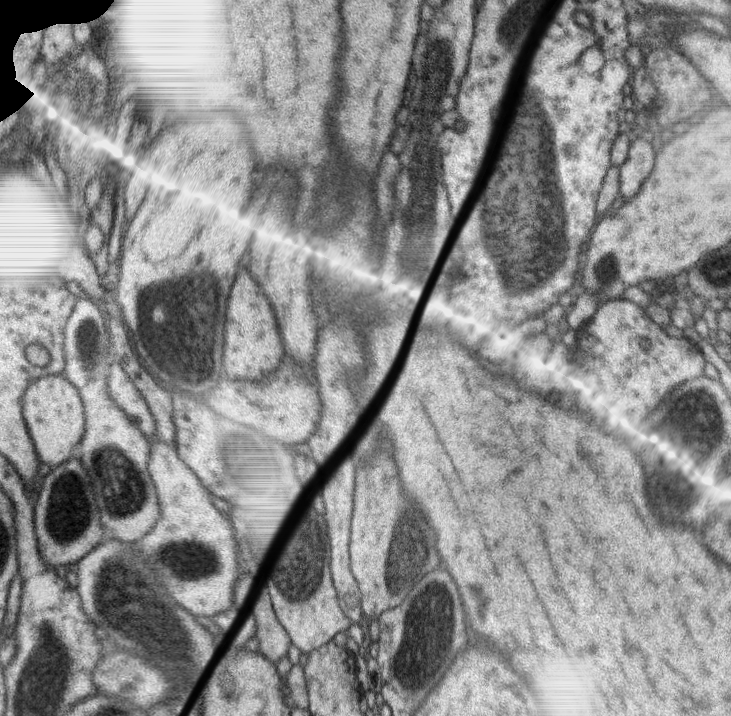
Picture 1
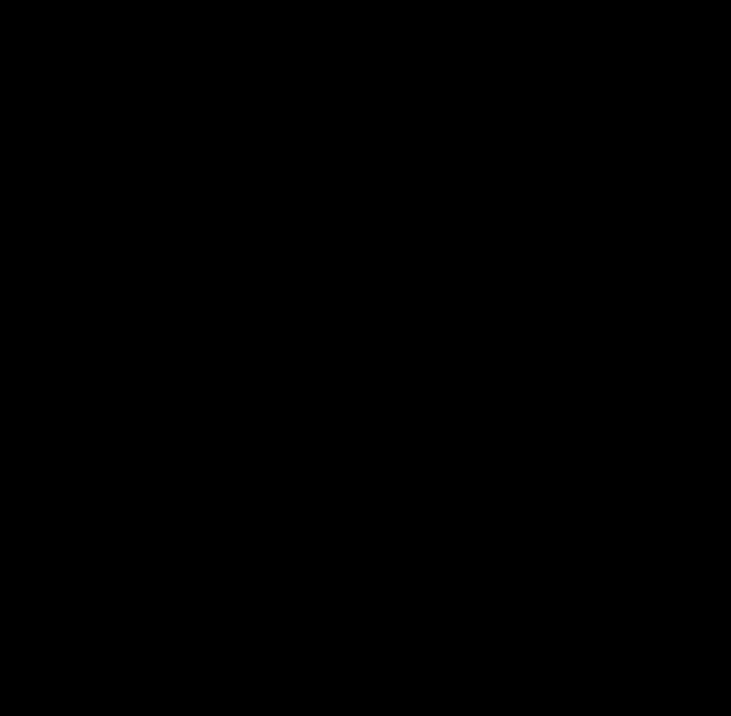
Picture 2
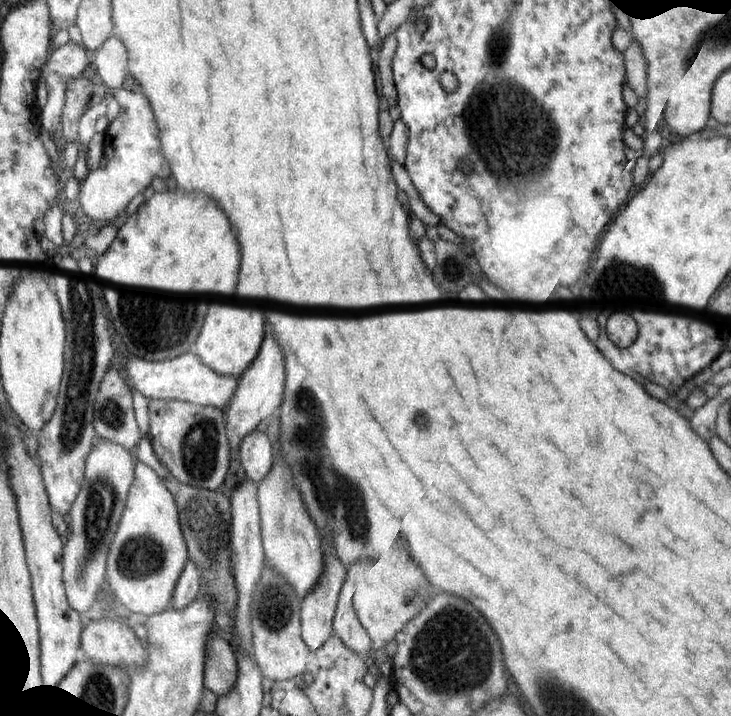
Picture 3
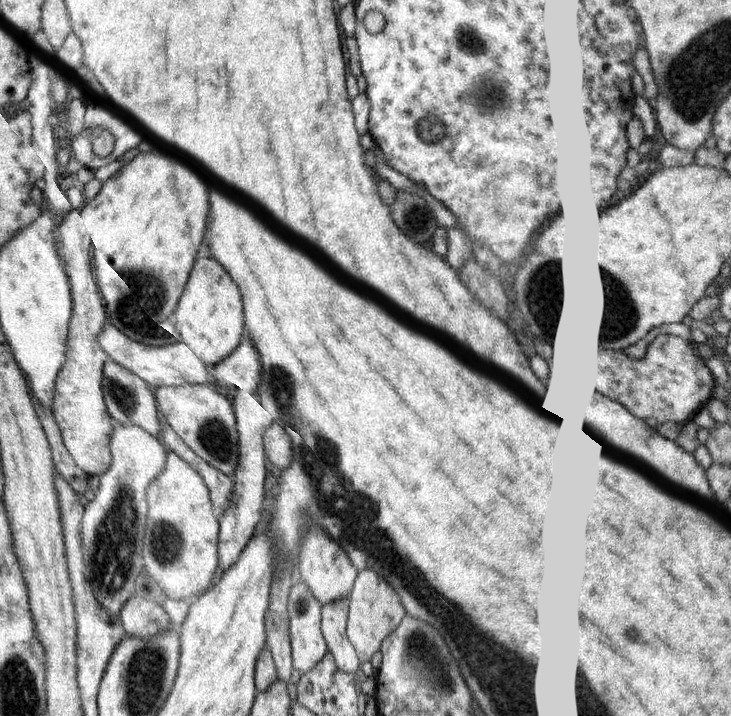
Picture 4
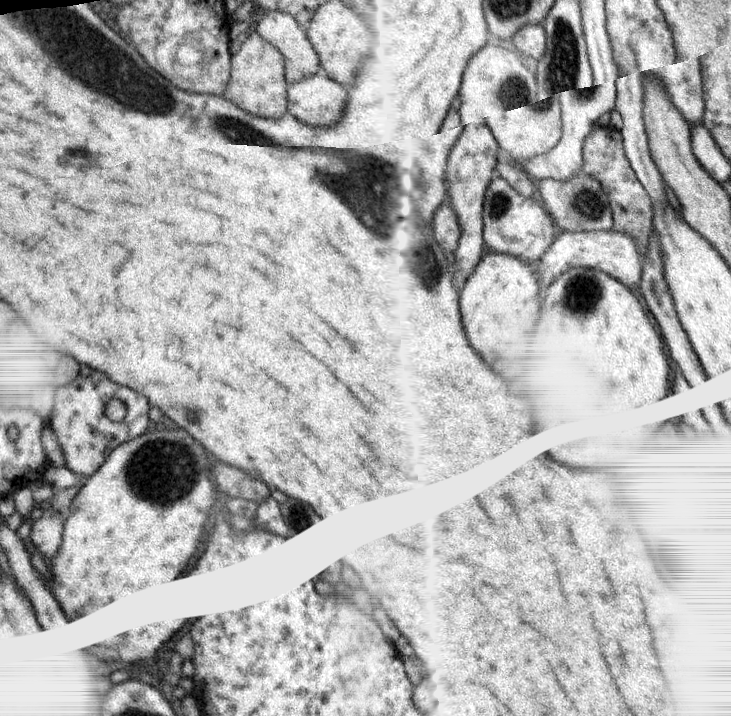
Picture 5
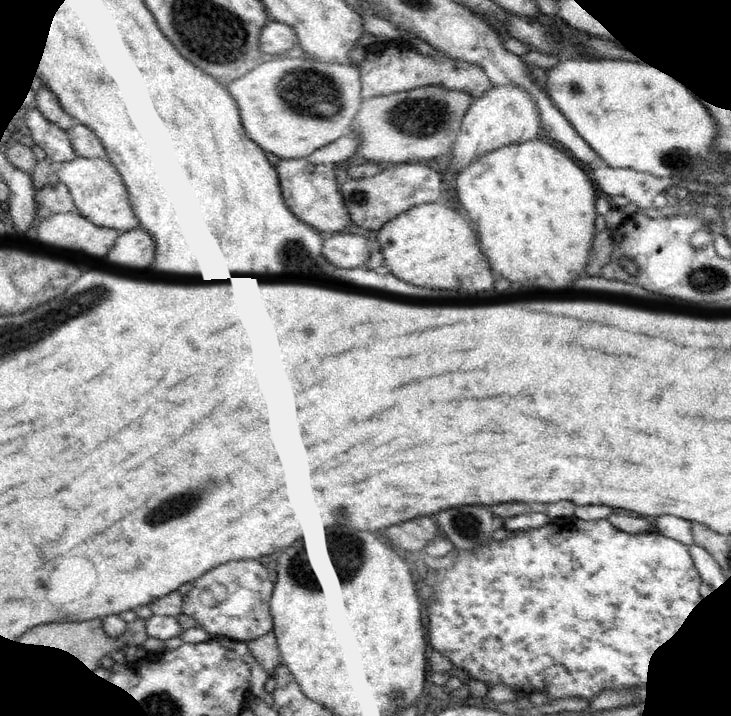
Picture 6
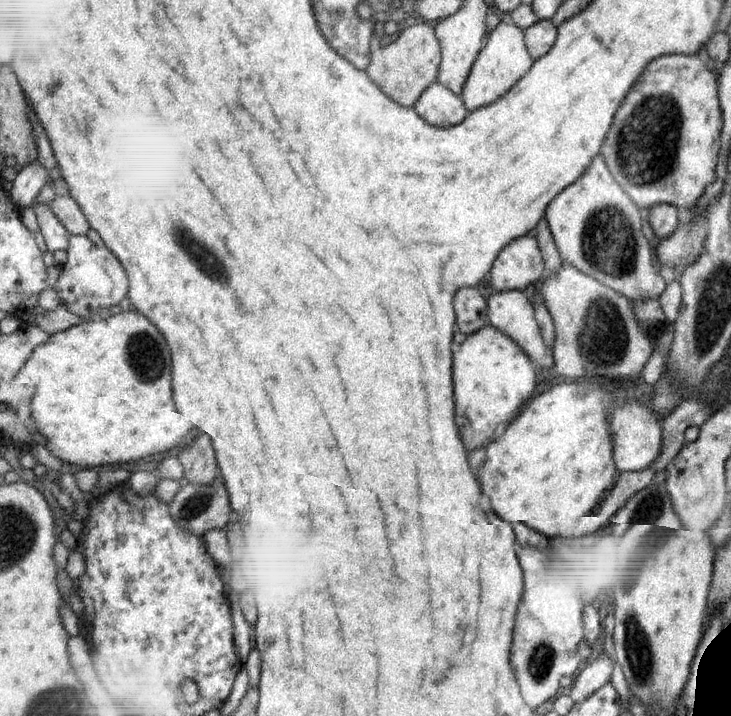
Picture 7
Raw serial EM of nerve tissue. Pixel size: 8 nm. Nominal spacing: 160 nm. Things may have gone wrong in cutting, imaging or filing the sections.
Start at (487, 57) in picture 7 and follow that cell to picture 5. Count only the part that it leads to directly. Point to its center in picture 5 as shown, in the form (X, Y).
(336, 31)

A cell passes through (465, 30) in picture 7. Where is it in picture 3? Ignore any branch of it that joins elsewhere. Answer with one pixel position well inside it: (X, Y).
(318, 614)

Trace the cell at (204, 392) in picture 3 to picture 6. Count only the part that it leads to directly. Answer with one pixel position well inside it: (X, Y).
(498, 118)

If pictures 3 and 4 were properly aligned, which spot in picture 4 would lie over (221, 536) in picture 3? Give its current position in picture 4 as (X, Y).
(248, 523)

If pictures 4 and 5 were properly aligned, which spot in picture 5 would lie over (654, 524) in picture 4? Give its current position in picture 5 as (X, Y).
(88, 218)

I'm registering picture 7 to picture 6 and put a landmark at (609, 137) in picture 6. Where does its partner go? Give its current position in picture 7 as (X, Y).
(643, 542)

